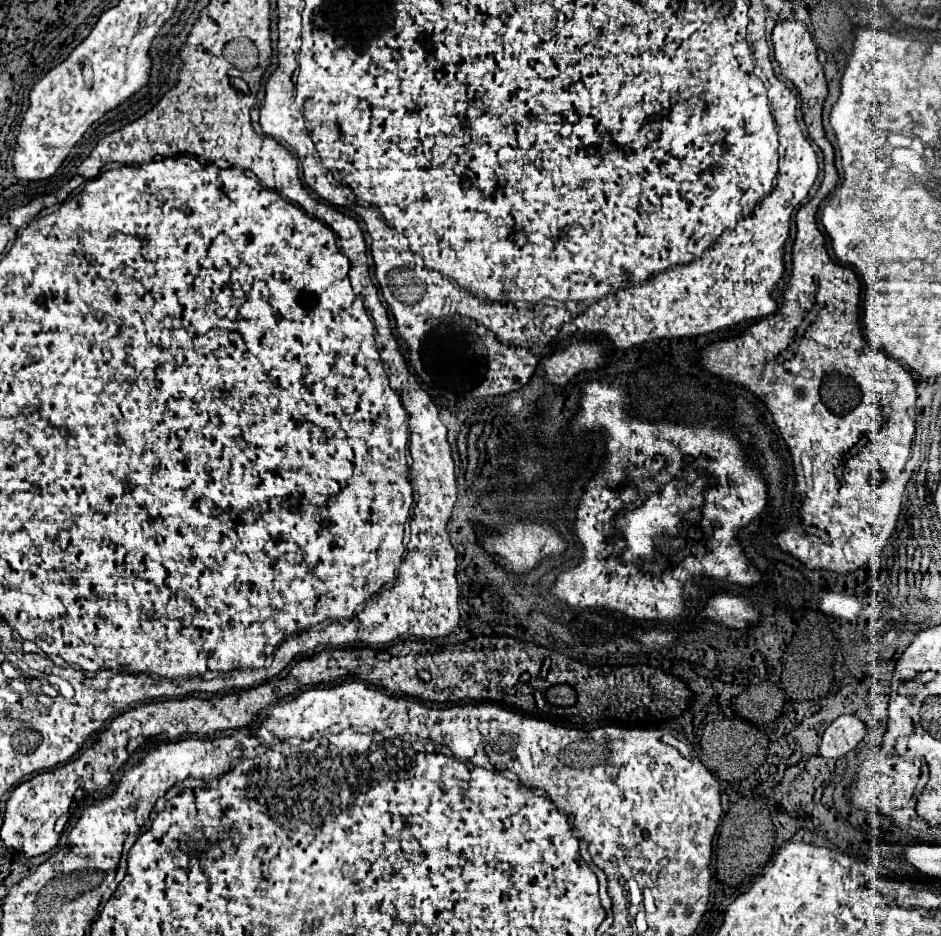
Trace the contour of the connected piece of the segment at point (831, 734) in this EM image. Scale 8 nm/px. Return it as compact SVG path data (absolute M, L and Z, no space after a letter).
M839 716L823 734L819 744L819 754L823 758L839 758L855 750L859 742L867 736L867 726L857 716Z

